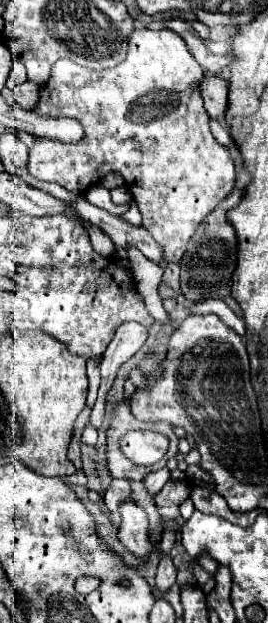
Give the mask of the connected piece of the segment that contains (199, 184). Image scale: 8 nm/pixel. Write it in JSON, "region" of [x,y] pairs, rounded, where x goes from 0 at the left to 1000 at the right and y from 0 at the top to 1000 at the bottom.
{"region":[[[631,47],[496,50],[474,95],[399,114],[332,114],[272,98],[213,98],[190,114],[190,130],[153,140],[153,159],[123,178],[183,188],[272,188],[310,201],[317,220],[280,233],[228,233],[190,223],[131,220],[131,233],[108,239],[108,278],[153,291],[205,291],[295,313],[399,278],[459,281],[466,297],[496,307],[496,323],[534,345],[534,364],[608,396],[616,419],[660,422],[743,355],[877,300],[869,249],[795,220],[772,204],[772,181],[750,178],[735,133],[750,133],[757,124],[765,117],[690,66]]]}

